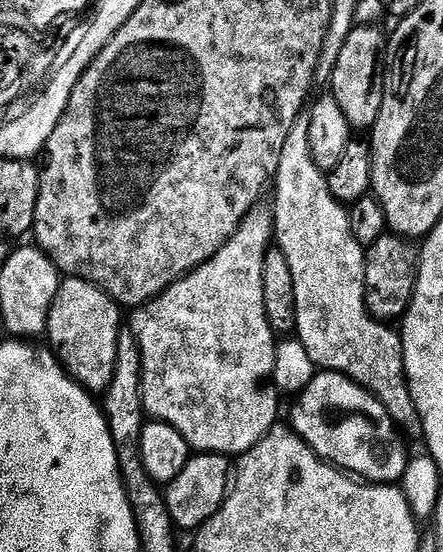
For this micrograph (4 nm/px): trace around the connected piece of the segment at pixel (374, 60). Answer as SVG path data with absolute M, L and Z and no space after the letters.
M360 27L350 33L346 45L342 45L342 53L338 53L338 65L334 65L330 86L332 86L331 102L338 105L349 127L353 132L371 132L378 121L378 113L382 109L384 84L376 74L380 71L380 37L370 27Z

